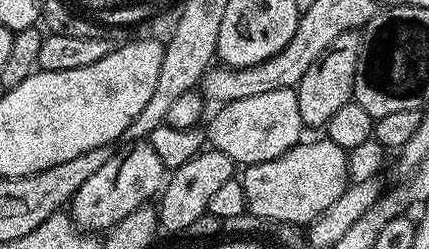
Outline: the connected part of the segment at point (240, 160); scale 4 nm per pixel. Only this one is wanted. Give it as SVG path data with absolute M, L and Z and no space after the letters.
M292 88L268 90L268 94L252 94L252 98L240 98L223 104L217 111L214 117L209 117L210 125L208 120L204 128L209 147L220 154L228 154L228 158L238 166L272 162L272 158L280 158L280 154L284 154L303 139L304 125L300 118L300 102L297 91Z

